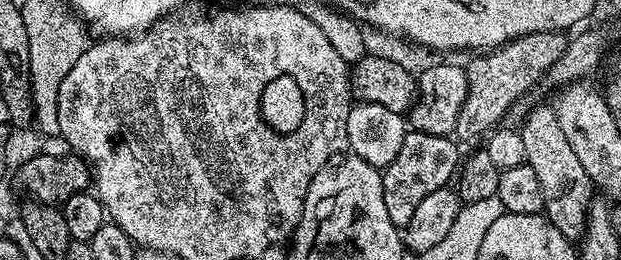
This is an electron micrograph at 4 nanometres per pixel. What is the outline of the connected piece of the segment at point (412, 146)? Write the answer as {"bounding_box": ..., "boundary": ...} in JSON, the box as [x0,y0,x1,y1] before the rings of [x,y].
{"bounding_box":[382,132,462,231],"boundary":[[[405,132],[398,155],[394,155],[392,162],[382,169],[382,199],[386,199],[390,223],[394,223],[397,229],[402,231],[410,223],[414,210],[421,205],[422,199],[426,199],[426,195],[445,188],[451,182],[448,180],[457,176],[462,156],[455,144],[457,142],[452,137]]]}

